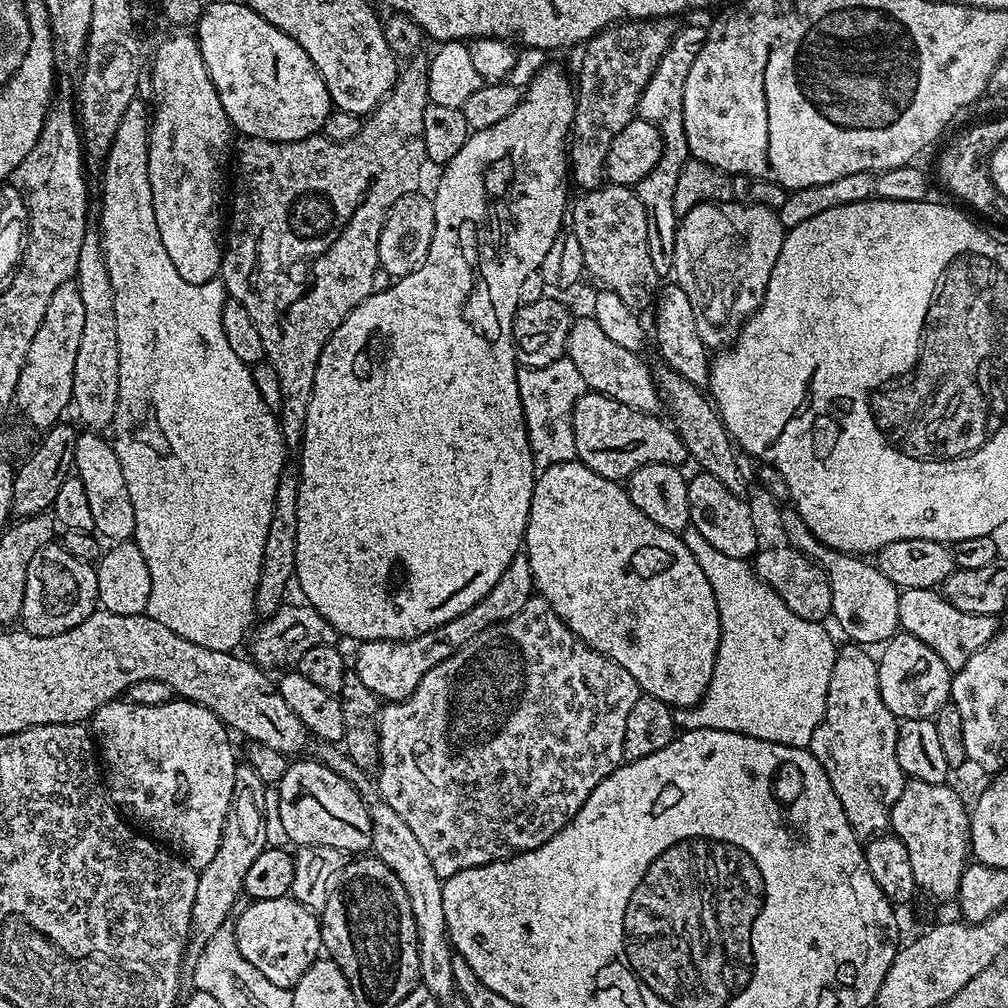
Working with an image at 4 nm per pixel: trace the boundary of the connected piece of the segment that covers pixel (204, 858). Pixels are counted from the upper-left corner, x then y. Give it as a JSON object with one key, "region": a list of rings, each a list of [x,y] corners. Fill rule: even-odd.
{"region":[[[117,698],[102,705],[99,712],[90,717],[90,724],[93,729],[108,732],[108,744],[98,748],[102,772],[107,777],[108,799],[121,809],[129,808],[131,819],[136,819],[135,823],[149,837],[167,846],[184,863],[197,870],[204,868],[206,862],[214,859],[218,842],[222,842],[222,830],[234,794],[238,757],[232,753],[226,725],[210,710],[179,698],[162,705],[140,705]]]}

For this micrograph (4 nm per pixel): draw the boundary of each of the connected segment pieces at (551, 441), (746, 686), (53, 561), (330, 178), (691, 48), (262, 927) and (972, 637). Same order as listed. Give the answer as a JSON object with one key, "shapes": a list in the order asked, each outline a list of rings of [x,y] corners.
{"shapes":[[[[560,357],[549,366],[519,367],[519,398],[523,406],[524,421],[527,422],[528,441],[531,446],[532,462],[539,471],[552,465],[575,460],[577,447],[574,443],[573,410],[578,398],[588,391],[585,379],[572,359]]],[[[691,526],[684,529],[682,539],[714,590],[720,611],[720,645],[706,694],[693,708],[681,708],[675,713],[677,725],[684,730],[726,730],[791,748],[808,748],[814,730],[824,721],[838,644],[832,641],[823,623],[794,614],[794,610],[778,598],[776,591],[756,576],[755,567],[748,560],[730,558],[730,554],[714,550],[714,546]]],[[[53,542],[47,544],[34,558],[30,558],[30,566],[26,570],[26,595],[22,598],[22,610],[19,623],[23,631],[31,636],[53,636],[62,634],[74,626],[78,626],[86,618],[90,618],[92,612],[98,608],[98,578],[96,569],[86,562],[78,562],[74,554],[64,549],[63,543]]],[[[323,134],[307,136],[305,140],[291,140],[283,144],[277,140],[254,140],[245,139],[244,145],[239,145],[240,165],[236,168],[236,193],[232,196],[232,216],[230,212],[230,227],[226,232],[226,247],[222,252],[220,261],[219,279],[224,281],[225,293],[231,299],[242,302],[242,306],[250,314],[254,321],[254,326],[258,329],[258,334],[262,338],[264,355],[267,363],[278,370],[280,381],[282,382],[282,406],[278,413],[280,429],[285,445],[289,449],[296,450],[300,447],[300,441],[304,438],[304,427],[306,426],[306,410],[310,410],[310,398],[314,394],[314,374],[318,370],[318,358],[326,346],[326,342],[342,326],[342,322],[353,310],[359,306],[363,300],[372,295],[374,285],[368,280],[355,280],[353,276],[360,276],[364,272],[364,255],[373,251],[374,245],[380,241],[380,231],[384,225],[384,220],[362,220],[362,204],[360,196],[352,192],[352,188],[346,188],[346,160],[338,160],[338,152],[348,146],[348,141],[352,143],[352,152],[360,150],[358,137],[350,138],[346,142],[334,142],[327,140]]],[[[676,38],[669,43],[668,50],[661,58],[657,69],[644,88],[643,94],[640,96],[640,106],[638,116],[641,120],[648,120],[660,129],[660,133],[664,135],[664,153],[658,162],[658,166],[654,166],[654,170],[650,170],[650,174],[646,174],[646,178],[642,178],[640,183],[635,185],[637,194],[640,195],[640,201],[644,203],[644,209],[648,211],[648,237],[650,238],[650,258],[654,262],[654,270],[661,278],[668,278],[675,273],[676,270],[676,230],[678,227],[678,217],[674,210],[674,186],[678,186],[678,174],[682,174],[684,165],[690,159],[688,150],[687,134],[684,129],[684,91],[686,90],[687,75],[690,74],[690,68],[694,66],[694,58],[698,58],[698,54],[702,54],[702,46],[704,40],[682,40]]],[[[287,895],[269,900],[252,900],[246,904],[248,905],[244,909],[242,909],[243,907],[239,909],[240,917],[238,917],[238,912],[234,920],[236,941],[238,950],[242,950],[242,958],[246,958],[246,962],[250,962],[250,966],[254,966],[254,970],[258,970],[258,974],[270,978],[270,982],[274,982],[274,986],[289,990],[295,988],[298,978],[302,978],[302,974],[306,974],[308,967],[317,960],[322,952],[320,921],[317,913]]],[[[935,588],[903,589],[898,598],[898,618],[900,628],[934,650],[953,674],[962,670],[969,658],[993,640],[998,631],[997,617],[966,614],[966,610],[958,610],[958,606],[946,602]]]]}

